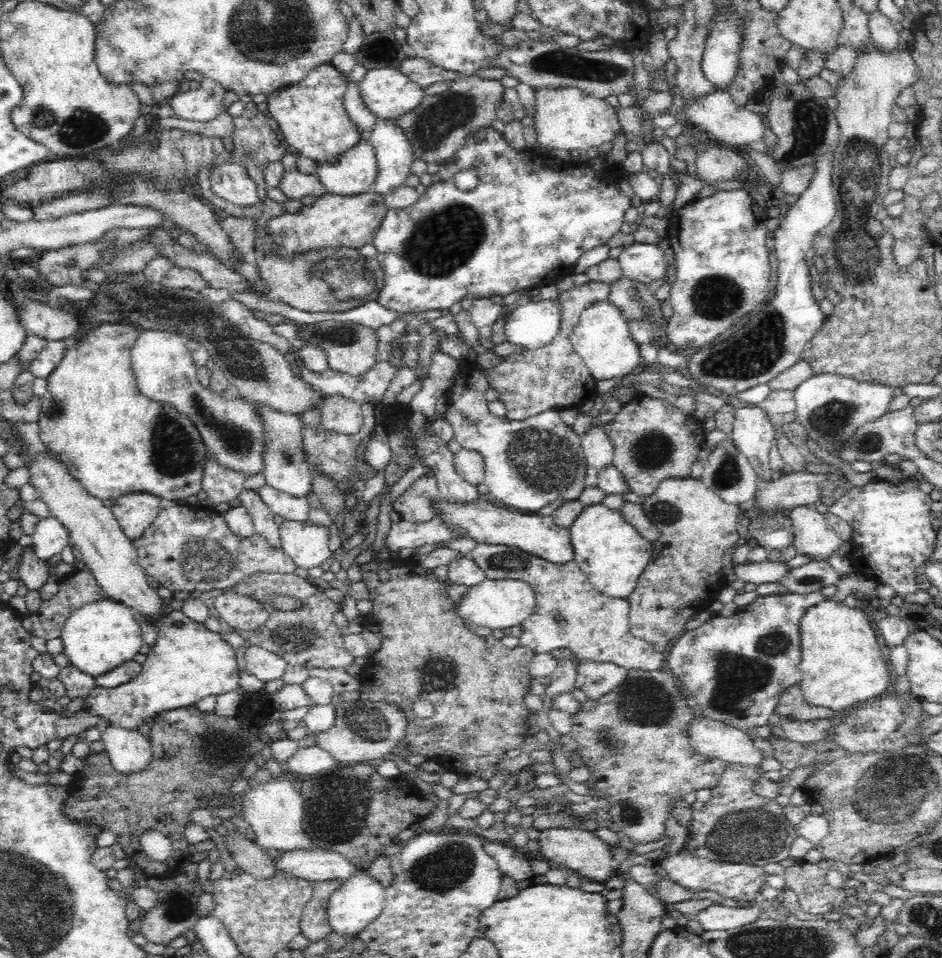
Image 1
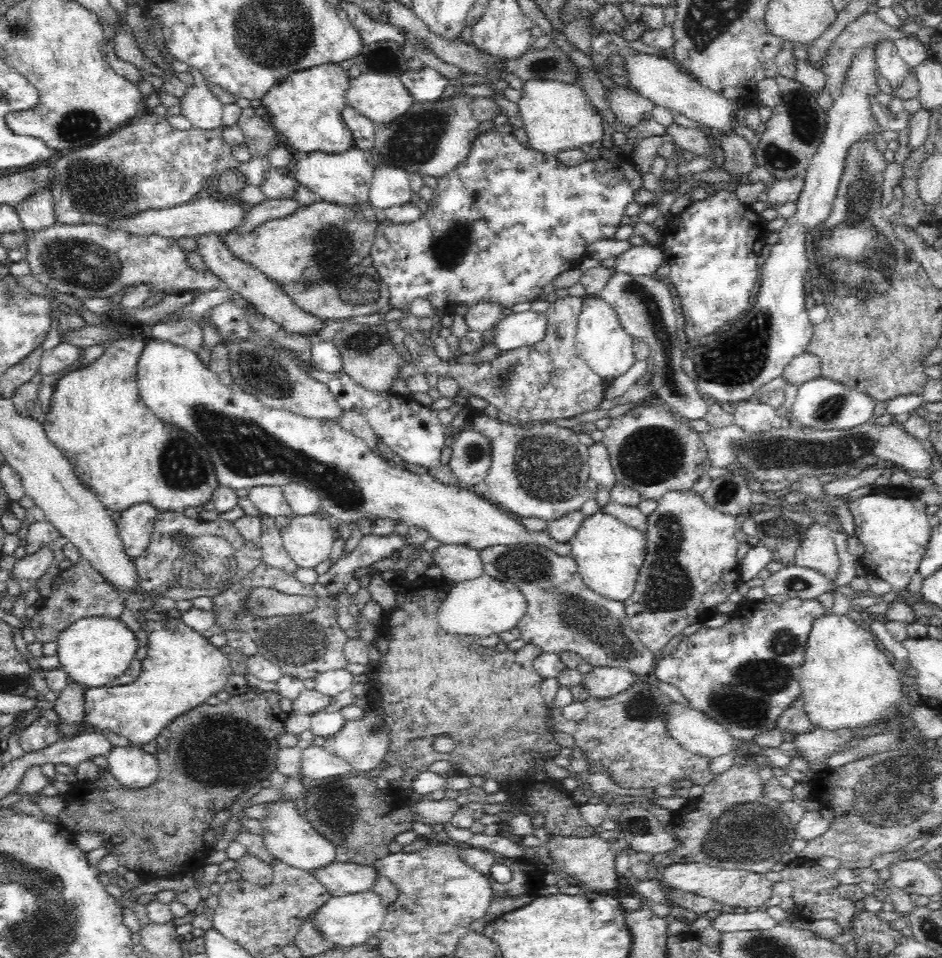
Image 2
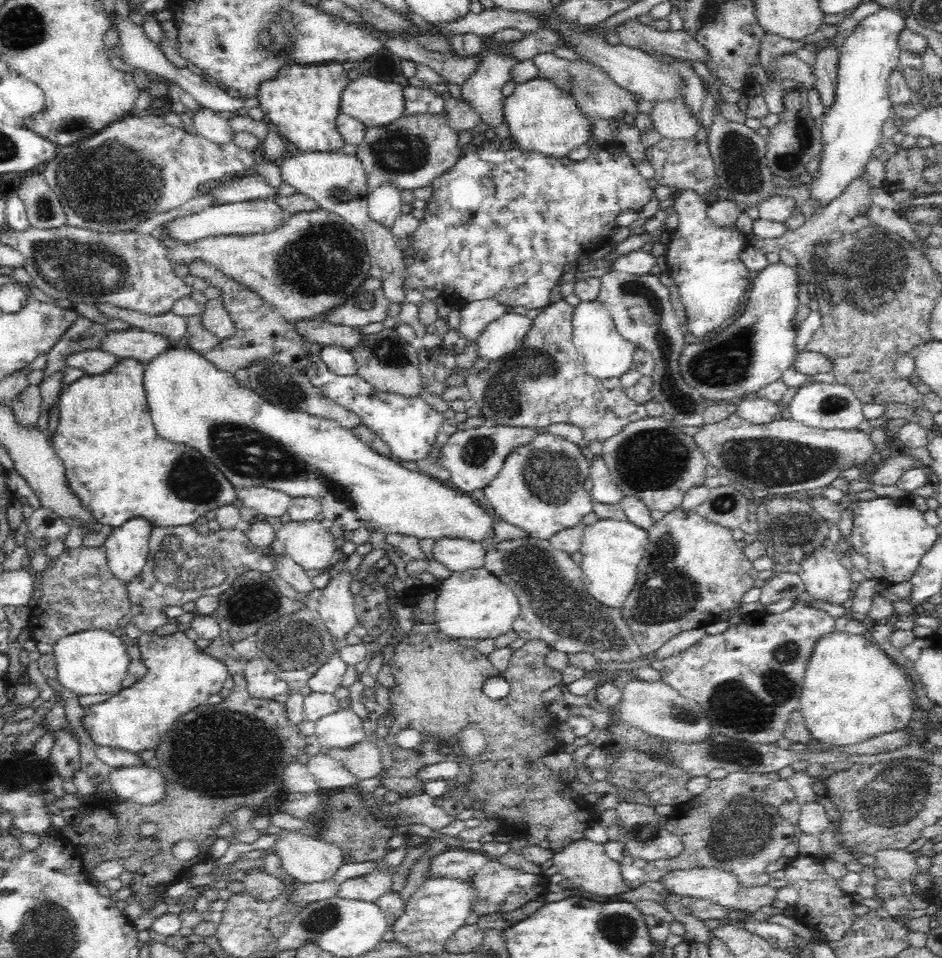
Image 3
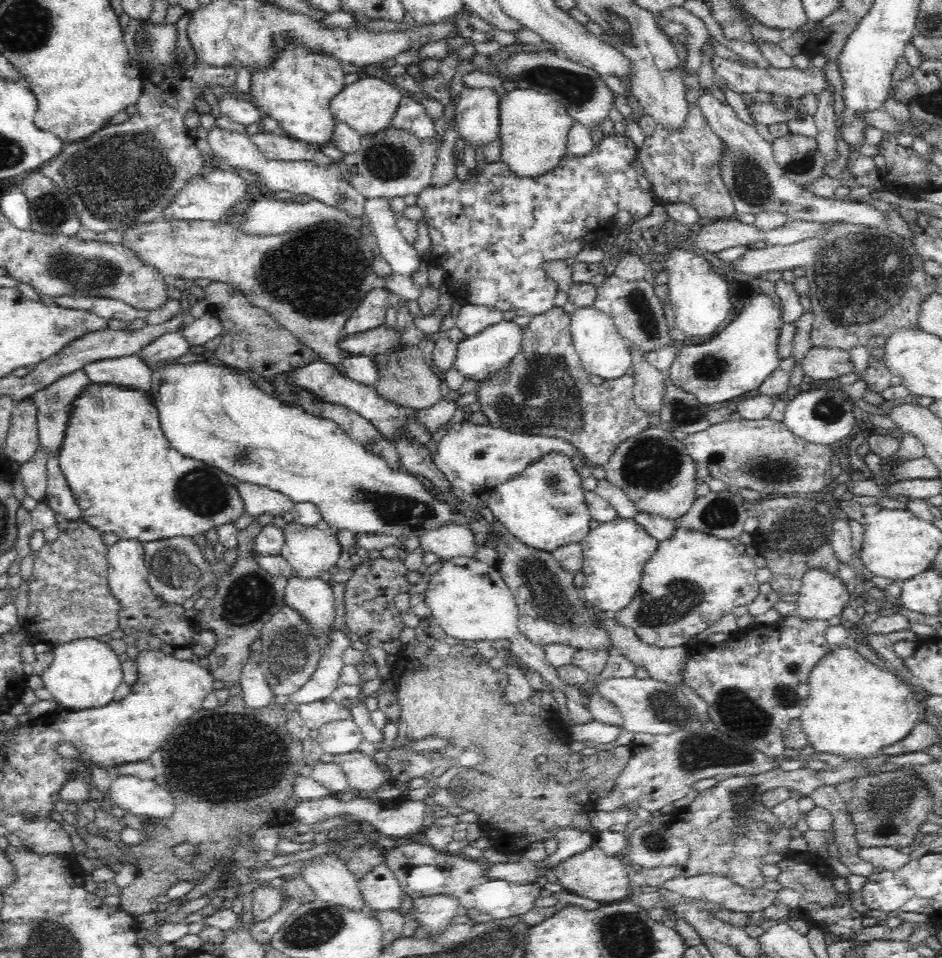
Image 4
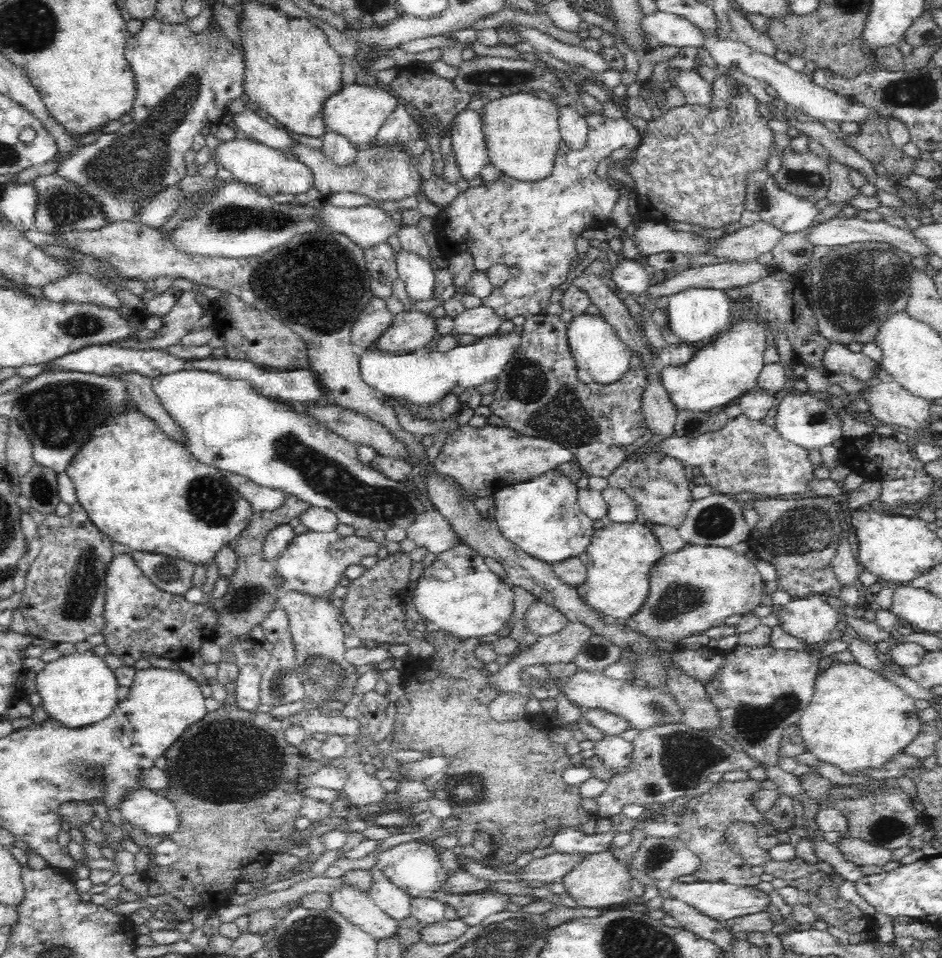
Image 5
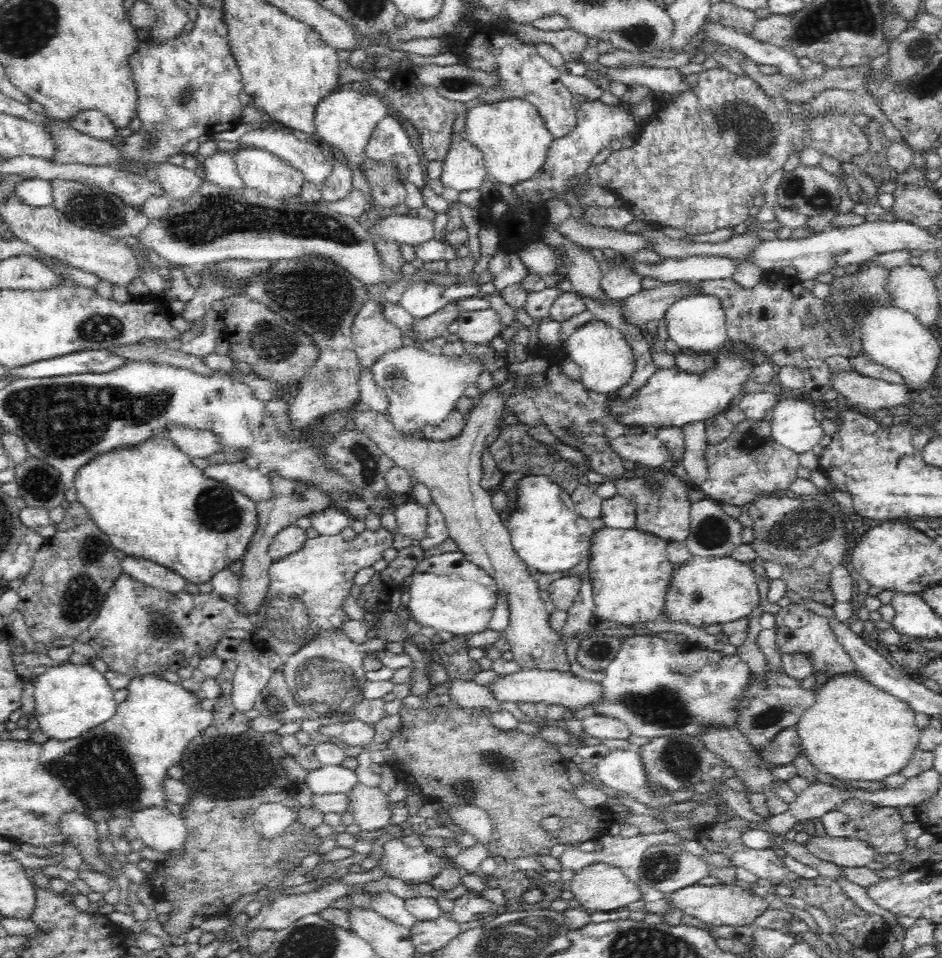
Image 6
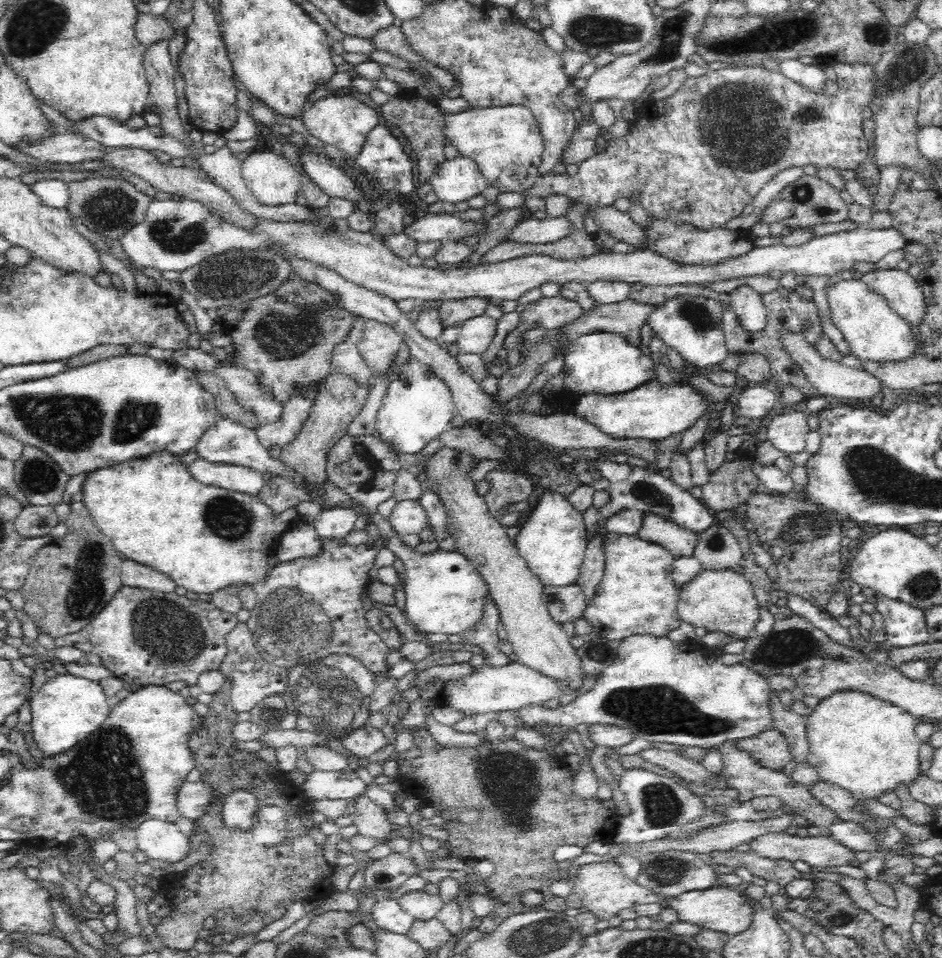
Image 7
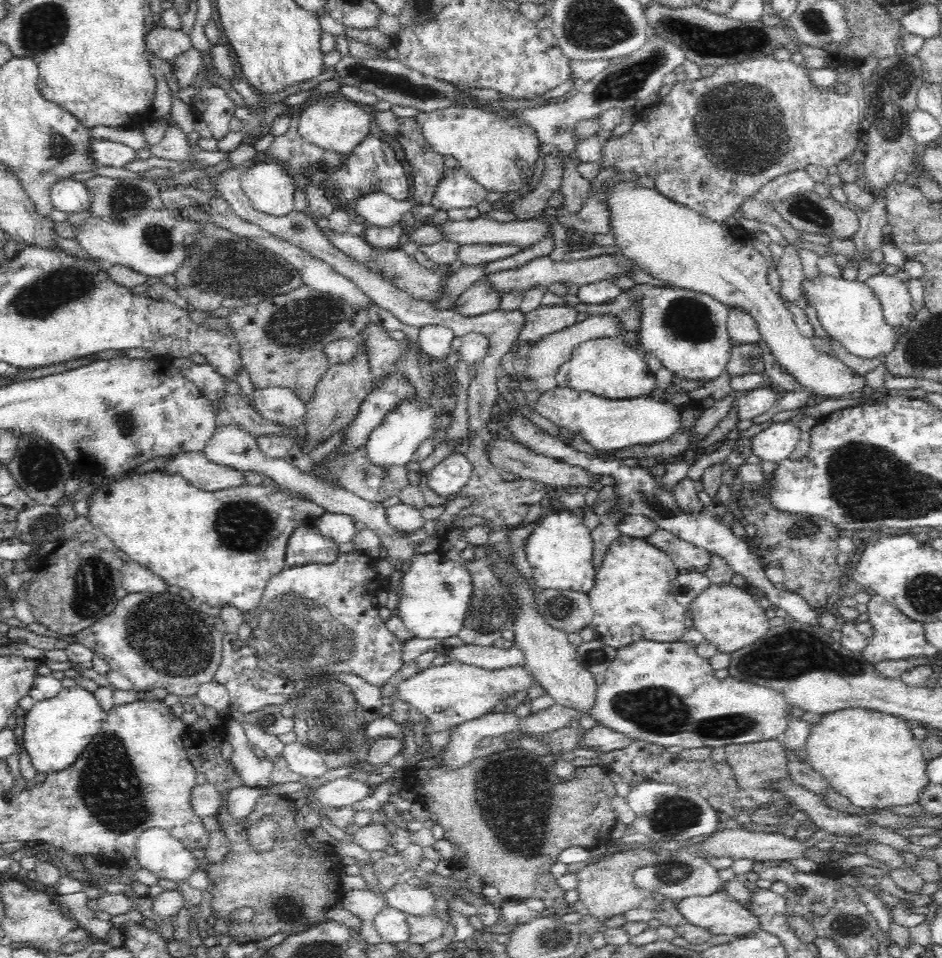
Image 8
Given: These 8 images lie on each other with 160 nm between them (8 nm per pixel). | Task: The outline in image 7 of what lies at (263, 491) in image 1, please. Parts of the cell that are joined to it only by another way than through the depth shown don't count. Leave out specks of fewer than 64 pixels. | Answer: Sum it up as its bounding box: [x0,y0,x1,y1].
[187,457,265,495]

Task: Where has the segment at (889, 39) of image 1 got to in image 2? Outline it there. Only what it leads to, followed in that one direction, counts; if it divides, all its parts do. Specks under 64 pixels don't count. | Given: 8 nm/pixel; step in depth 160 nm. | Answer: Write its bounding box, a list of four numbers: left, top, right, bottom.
[877,40,910,90]

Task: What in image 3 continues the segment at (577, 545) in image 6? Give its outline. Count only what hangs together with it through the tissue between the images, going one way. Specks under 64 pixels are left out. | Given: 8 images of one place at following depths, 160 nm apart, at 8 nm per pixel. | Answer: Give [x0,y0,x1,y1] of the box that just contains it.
[484,431,594,541]

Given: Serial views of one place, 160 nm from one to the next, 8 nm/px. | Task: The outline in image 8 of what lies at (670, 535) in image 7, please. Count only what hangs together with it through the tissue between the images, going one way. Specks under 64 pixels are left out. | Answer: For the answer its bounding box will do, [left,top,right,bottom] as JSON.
[647,528,712,575]

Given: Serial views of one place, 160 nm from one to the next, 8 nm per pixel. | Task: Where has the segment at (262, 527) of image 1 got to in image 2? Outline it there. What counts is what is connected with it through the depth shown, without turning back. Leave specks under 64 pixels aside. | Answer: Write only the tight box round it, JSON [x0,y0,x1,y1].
[258,514,298,577]

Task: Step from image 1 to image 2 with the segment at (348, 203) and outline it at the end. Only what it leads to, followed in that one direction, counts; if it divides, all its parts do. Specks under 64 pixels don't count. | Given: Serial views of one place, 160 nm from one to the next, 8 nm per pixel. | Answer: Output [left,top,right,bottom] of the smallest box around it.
[221,200,381,289]

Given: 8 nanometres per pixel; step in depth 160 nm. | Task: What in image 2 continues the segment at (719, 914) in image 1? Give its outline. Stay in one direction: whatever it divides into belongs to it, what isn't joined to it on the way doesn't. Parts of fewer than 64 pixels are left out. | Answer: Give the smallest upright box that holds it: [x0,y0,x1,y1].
[712,908,778,932]

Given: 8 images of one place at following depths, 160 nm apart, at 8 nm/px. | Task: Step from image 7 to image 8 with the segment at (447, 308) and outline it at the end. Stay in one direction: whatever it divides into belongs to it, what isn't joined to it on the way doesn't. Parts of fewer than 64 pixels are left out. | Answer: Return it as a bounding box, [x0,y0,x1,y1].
[454,277,502,316]

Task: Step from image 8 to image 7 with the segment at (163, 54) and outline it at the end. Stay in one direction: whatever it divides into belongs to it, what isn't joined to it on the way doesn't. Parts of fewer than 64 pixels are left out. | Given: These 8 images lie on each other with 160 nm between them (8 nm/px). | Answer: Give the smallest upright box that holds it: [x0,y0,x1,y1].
[135,12,178,49]

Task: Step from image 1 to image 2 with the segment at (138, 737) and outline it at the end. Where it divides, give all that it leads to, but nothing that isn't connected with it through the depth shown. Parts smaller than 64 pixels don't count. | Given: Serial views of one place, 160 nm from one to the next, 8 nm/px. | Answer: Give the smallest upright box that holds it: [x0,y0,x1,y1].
[107,746,160,791]

